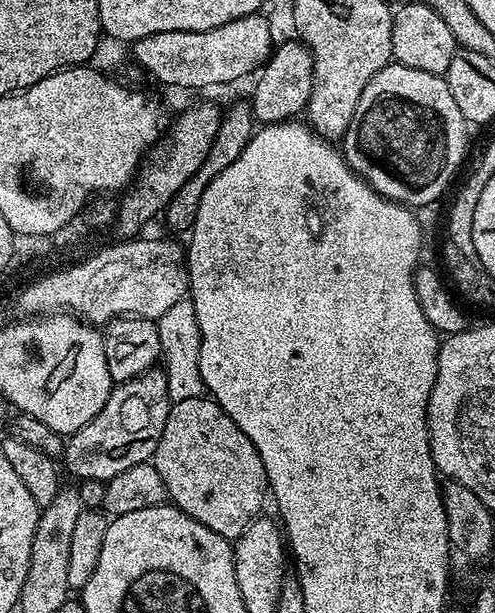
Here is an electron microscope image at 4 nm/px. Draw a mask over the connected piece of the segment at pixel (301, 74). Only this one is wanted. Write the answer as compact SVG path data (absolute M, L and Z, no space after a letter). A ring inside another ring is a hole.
M298 40L283 42L274 47L270 58L263 63L254 79L249 101L256 123L272 126L278 122L298 119L306 111L313 90L313 56Z

